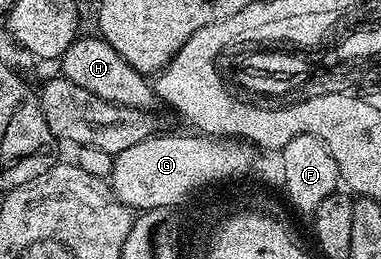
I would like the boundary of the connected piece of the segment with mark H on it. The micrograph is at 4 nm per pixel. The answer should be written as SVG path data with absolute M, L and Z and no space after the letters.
M100 35L93 37L78 36L76 41L67 47L60 57L60 76L67 78L75 87L83 87L83 91L91 91L91 95L99 95L99 99L107 99L116 105L126 105L136 109L152 110L155 102L155 89L147 82L146 74L135 71L111 43L107 43Z

